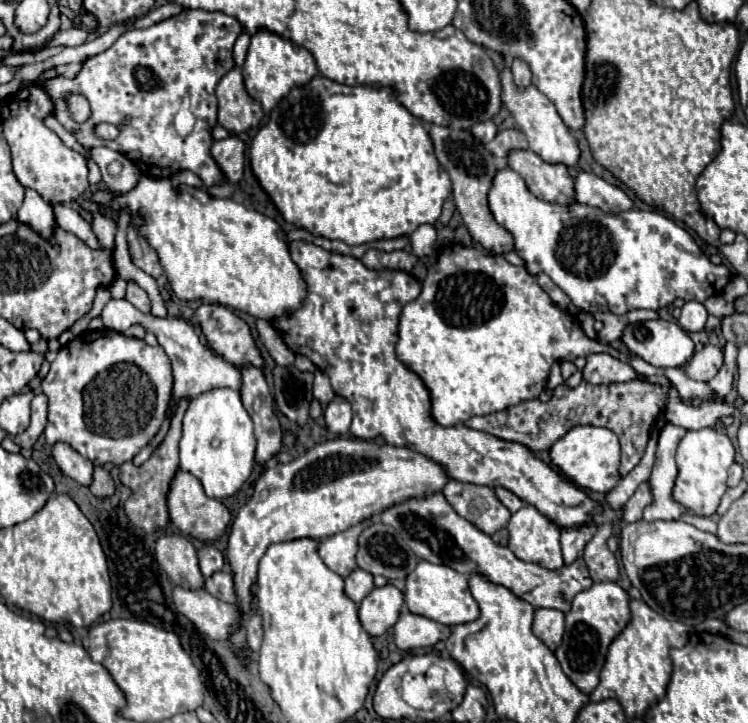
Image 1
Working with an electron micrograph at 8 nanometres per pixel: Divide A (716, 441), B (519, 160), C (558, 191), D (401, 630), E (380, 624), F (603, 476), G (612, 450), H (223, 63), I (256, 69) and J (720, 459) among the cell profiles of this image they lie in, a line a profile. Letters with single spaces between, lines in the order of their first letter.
A J
B C
D
E
F G
H
I

